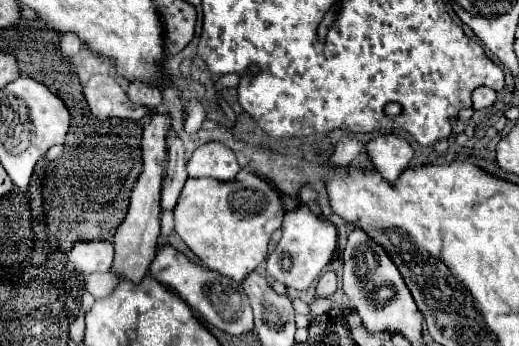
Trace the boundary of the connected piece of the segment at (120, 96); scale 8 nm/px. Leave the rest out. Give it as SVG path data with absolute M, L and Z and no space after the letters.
M108 74L92 76L84 86L84 98L88 102L90 112L98 120L106 120L106 118L142 120L148 114L152 114L148 108L140 108L138 104L132 104L126 92Z

